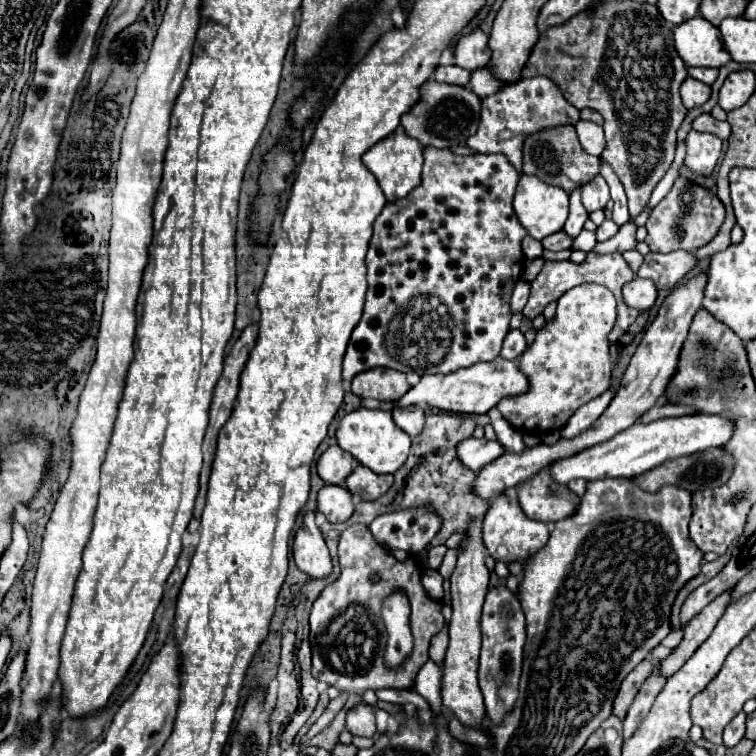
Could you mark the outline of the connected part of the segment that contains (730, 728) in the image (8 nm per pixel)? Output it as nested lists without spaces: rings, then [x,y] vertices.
[[[740,712],[726,728],[724,728],[724,746],[736,746],[744,738],[746,730],[746,714]]]

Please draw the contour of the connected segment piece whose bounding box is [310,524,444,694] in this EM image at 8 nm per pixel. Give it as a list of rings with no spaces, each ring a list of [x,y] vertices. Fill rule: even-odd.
[[[362,524],[350,526],[338,544],[342,574],[336,582],[324,588],[316,598],[310,614],[310,644],[312,644],[312,674],[316,680],[338,688],[344,694],[362,694],[366,690],[382,688],[412,688],[416,674],[428,662],[428,648],[432,636],[444,628],[442,604],[432,600],[420,582],[420,564],[416,558],[398,562],[388,550],[378,546],[370,530]],[[404,588],[412,606],[410,626],[416,636],[414,652],[402,666],[388,670],[384,666],[386,628],[380,618],[382,600],[394,590]],[[340,664],[344,668],[340,670]]]

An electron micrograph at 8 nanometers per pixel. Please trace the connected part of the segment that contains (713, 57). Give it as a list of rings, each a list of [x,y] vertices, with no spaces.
[[[694,16],[674,30],[674,44],[686,66],[720,68],[732,62],[720,42],[720,30],[706,18]]]

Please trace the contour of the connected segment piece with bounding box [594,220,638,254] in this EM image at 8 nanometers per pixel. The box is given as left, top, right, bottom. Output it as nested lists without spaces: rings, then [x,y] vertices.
[[[628,220],[624,226],[620,226],[620,230],[618,230],[618,234],[616,234],[614,238],[596,244],[594,250],[600,252],[600,254],[632,250],[632,248],[636,248],[636,244],[638,244],[638,242],[636,242],[636,230],[638,230],[638,226],[636,226],[632,220]]]

